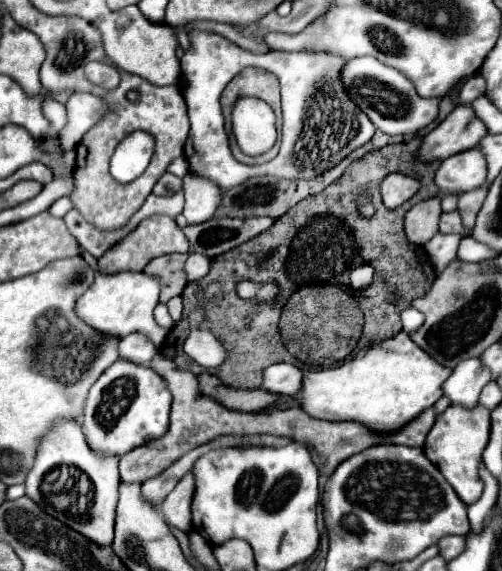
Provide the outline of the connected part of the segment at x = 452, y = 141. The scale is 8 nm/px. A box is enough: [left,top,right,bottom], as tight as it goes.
[418,105,486,161]

